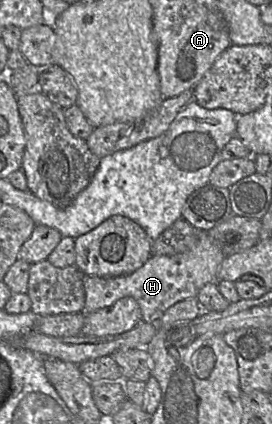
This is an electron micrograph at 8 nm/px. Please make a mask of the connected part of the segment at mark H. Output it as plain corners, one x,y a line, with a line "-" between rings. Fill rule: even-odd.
203,231
198,243
187,252
171,256
152,255
142,267
131,274
118,277
84,275
85,305
81,313
91,313
111,306
121,298
132,297
141,309
142,321
158,325
168,308
185,299
196,297
204,285
216,282
218,269
225,257
208,232

